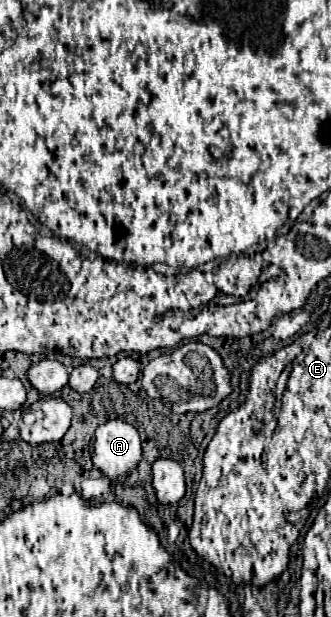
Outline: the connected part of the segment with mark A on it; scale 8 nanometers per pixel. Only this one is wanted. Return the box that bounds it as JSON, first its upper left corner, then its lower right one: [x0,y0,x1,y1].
[92,417,142,477]

